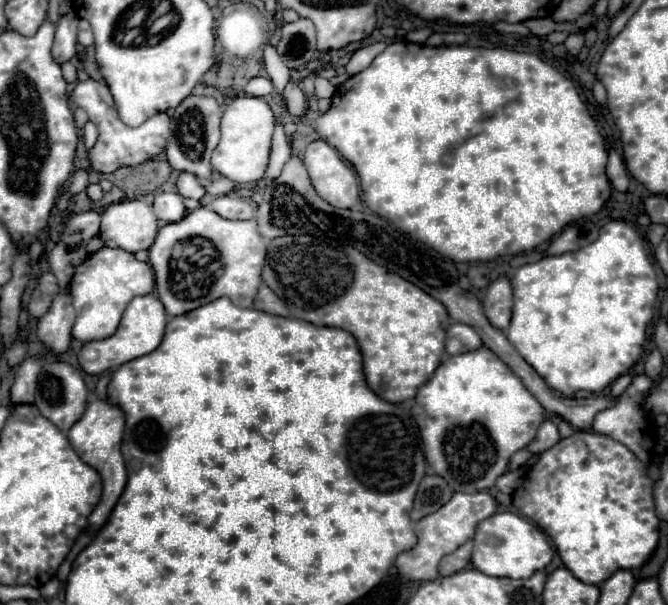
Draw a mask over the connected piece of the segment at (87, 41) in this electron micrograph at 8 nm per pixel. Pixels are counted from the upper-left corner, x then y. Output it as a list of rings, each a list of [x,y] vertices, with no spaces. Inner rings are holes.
[[[81,20],[81,22],[79,22],[77,40],[79,40],[79,44],[83,44],[83,46],[91,46],[91,44],[93,44],[93,32],[91,32],[91,26],[89,26],[87,20]]]

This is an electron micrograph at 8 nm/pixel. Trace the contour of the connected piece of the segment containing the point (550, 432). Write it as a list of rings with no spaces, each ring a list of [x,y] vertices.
[[[545,420],[545,422],[539,426],[539,430],[537,430],[535,440],[533,440],[527,448],[529,448],[531,452],[535,452],[535,454],[541,454],[541,452],[549,450],[551,446],[555,446],[559,440],[561,440],[561,436],[559,436],[557,426],[555,426],[551,420]]]

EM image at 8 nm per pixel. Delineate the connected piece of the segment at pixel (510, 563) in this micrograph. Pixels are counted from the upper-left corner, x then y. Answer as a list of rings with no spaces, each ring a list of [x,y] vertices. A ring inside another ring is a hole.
[[[499,512],[479,522],[479,526],[475,528],[473,542],[475,548],[473,548],[471,562],[477,570],[489,576],[529,578],[533,572],[543,570],[553,558],[553,548],[547,542],[547,536],[533,522],[513,512]]]

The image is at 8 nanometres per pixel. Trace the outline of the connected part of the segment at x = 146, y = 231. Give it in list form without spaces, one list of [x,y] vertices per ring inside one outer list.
[[[125,200],[107,206],[101,214],[101,240],[105,246],[127,252],[149,250],[159,232],[159,220],[143,200]]]

